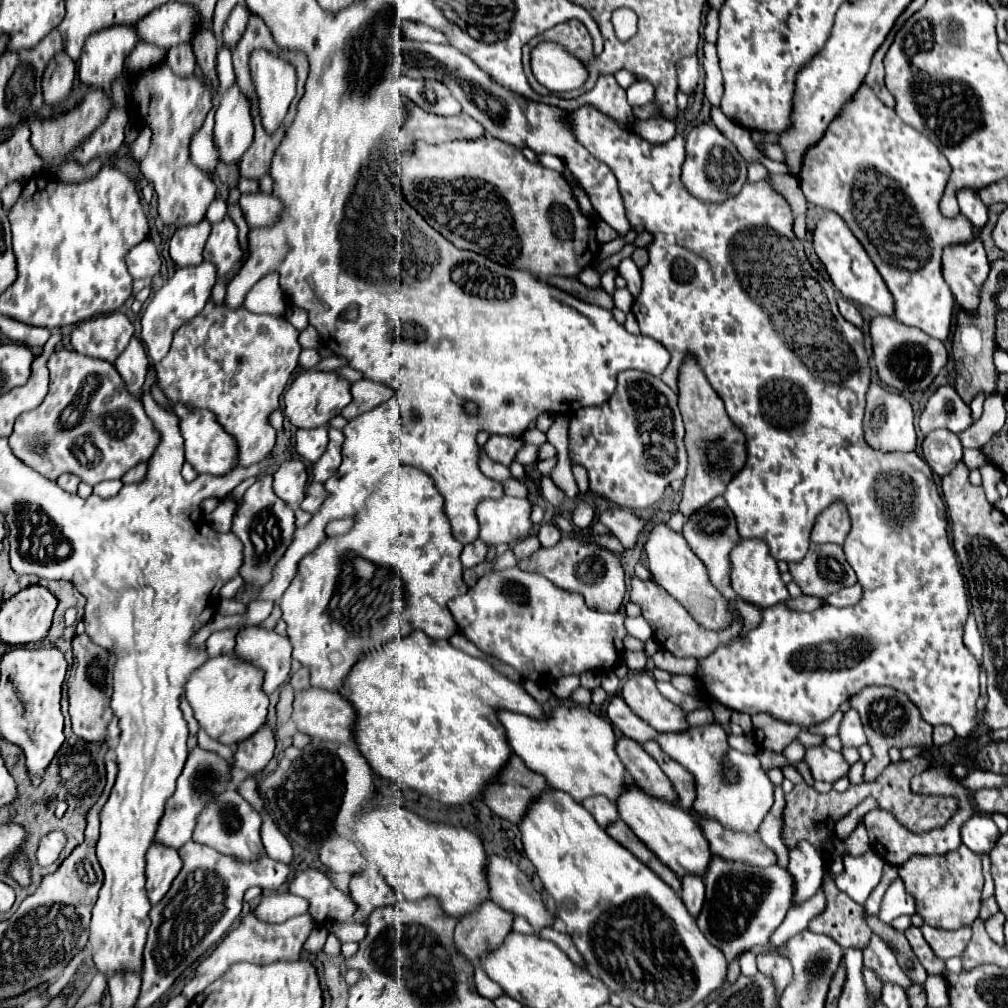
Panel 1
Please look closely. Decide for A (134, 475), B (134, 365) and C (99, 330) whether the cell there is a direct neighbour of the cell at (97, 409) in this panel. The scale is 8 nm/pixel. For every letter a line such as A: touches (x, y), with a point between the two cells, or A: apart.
A: touches (131, 468)
B: touches (124, 384)
C: touches (93, 356)

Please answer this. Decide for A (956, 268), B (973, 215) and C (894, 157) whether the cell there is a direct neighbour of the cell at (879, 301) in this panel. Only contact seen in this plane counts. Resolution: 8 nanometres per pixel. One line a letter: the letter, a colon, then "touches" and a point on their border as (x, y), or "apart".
A: apart
B: apart
C: touches (867, 255)

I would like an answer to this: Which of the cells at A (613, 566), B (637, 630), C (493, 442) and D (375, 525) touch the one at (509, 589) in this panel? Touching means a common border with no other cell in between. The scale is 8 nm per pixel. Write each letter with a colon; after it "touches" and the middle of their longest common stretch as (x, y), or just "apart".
A: touches (566, 590)
B: touches (625, 626)
C: apart
D: touches (450, 611)

